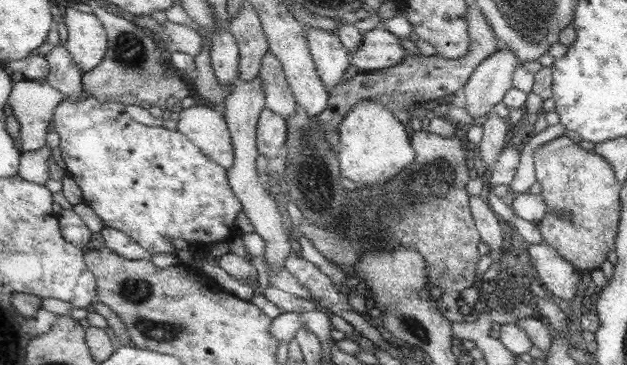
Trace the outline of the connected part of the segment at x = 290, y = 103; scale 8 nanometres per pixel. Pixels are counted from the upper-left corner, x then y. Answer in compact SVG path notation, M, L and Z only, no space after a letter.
M270 51L265 54L262 61L259 77L263 82L267 108L285 117L286 120L293 117L297 111L298 102L284 74L282 61Z

